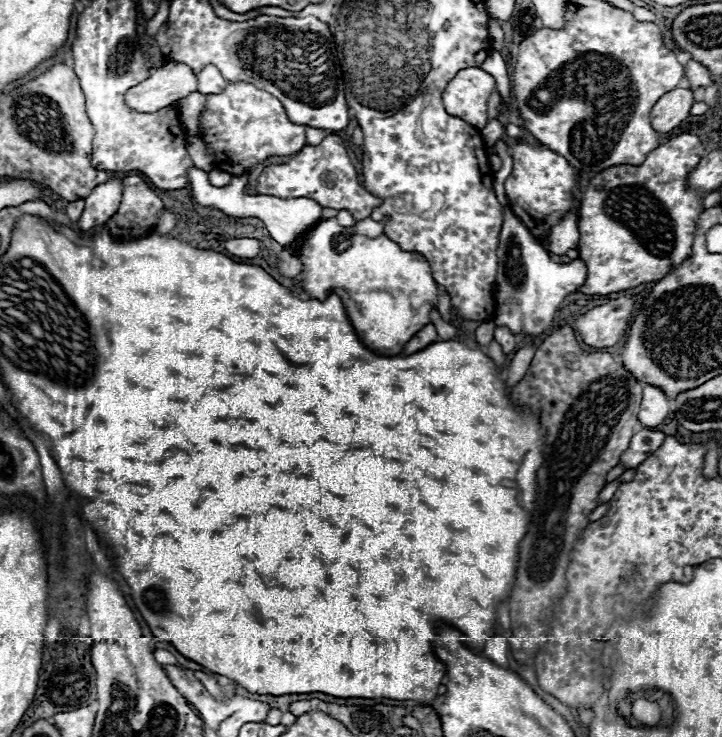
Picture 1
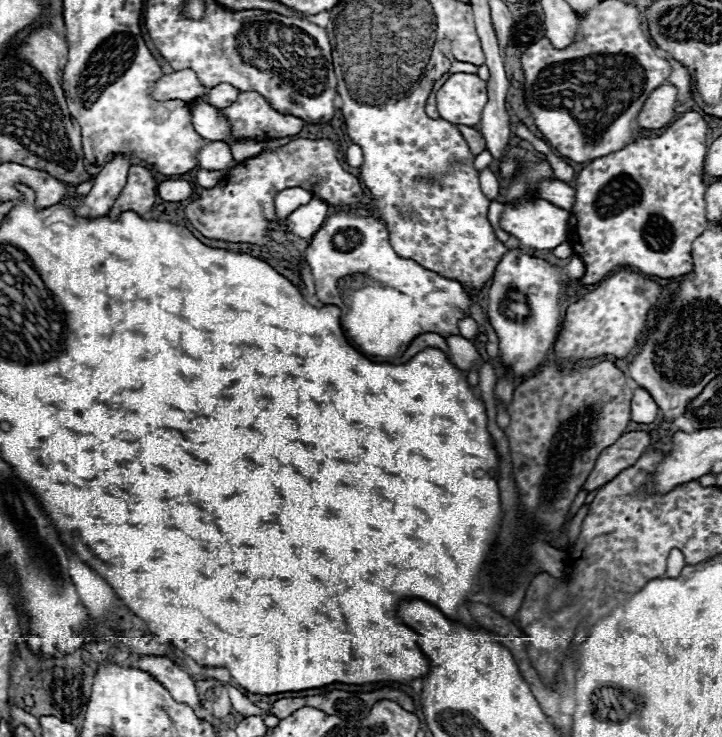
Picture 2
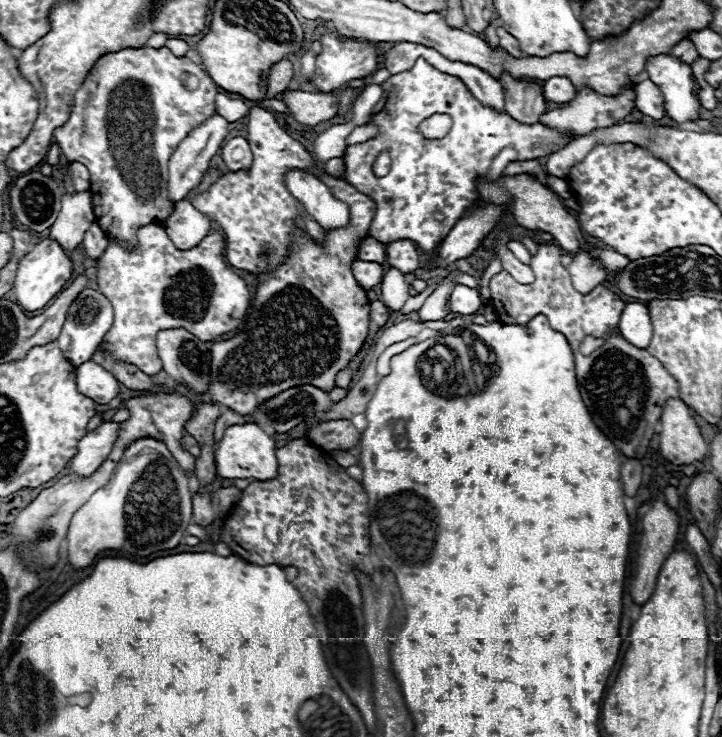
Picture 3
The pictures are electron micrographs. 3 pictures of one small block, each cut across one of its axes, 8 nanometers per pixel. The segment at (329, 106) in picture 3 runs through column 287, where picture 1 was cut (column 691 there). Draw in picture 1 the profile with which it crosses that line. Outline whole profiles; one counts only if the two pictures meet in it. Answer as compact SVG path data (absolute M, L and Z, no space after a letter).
M674 88L658 98L650 110L650 124L656 132L670 132L690 114L694 96L690 88Z

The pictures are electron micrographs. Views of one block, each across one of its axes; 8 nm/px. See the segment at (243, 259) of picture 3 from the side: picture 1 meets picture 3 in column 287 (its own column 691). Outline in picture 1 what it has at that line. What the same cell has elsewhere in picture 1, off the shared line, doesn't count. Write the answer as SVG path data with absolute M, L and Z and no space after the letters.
M684 132L654 148L640 166L616 164L590 178L578 212L578 254L588 266L588 278L580 286L584 294L610 294L630 290L644 282L656 282L678 268L692 254L698 218L704 212L698 192L686 186L688 174L704 156L704 144L696 134Z

